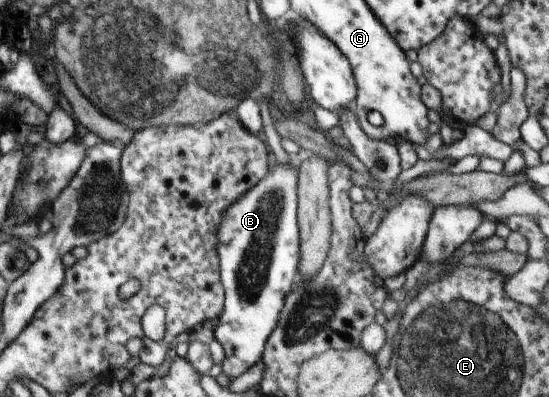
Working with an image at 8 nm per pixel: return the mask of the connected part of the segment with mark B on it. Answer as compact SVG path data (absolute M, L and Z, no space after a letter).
M291 156L289 165L276 163L261 182L242 193L242 197L228 207L218 227L217 255L220 281L225 287L225 310L218 317L214 340L224 351L220 373L229 380L245 374L262 358L269 336L280 321L286 293L298 276L298 162L298 156Z

